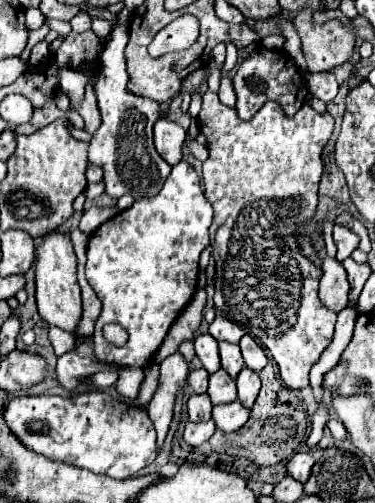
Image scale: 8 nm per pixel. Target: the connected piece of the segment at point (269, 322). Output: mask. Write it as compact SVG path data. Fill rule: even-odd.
M206 91L204 93L204 103L202 103L202 111L198 115L198 125L200 125L200 133L206 137L206 147L210 151L210 157L204 161L202 165L202 179L204 179L204 193L208 197L208 201L212 203L214 207L214 221L212 221L212 227L210 227L210 243L214 247L214 261L216 261L216 281L214 281L214 305L216 309L228 317L230 321L234 321L236 325L244 327L246 335L250 335L254 341L258 341L262 347L266 347L270 351L270 355L274 357L274 361L278 363L278 369L280 369L280 377L284 381L284 385L288 385L290 389L304 389L308 387L308 373L312 369L312 365L320 359L322 351L330 345L332 341L332 335L334 335L334 325L336 325L336 313L330 311L328 307L324 307L324 303L320 301L318 297L318 283L320 283L320 277L322 277L322 269L316 267L300 249L298 245L298 229L302 229L308 221L312 221L314 213L316 213L316 207L318 207L318 183L320 183L320 177L322 177L322 169L324 169L324 163L322 163L322 149L324 145L328 143L330 135L332 135L332 127L334 127L334 119L330 113L316 113L310 105L304 105L296 117L286 117L284 111L280 109L280 105L276 105L274 101L268 101L250 121L244 121L238 117L236 109L232 107L226 107L224 103L220 103L218 95L212 93L212 91Z

